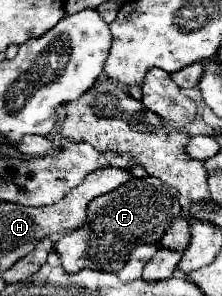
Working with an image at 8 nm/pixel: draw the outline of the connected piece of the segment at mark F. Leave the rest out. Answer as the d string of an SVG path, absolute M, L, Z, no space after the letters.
M149 175L141 179L129 179L115 191L95 197L87 209L87 223L73 233L63 235L53 249L59 253L67 273L77 273L81 269L119 271L137 245L157 243L179 215L181 205L179 191L175 187Z

